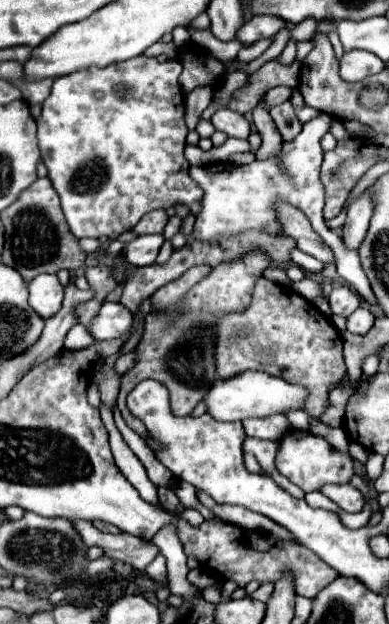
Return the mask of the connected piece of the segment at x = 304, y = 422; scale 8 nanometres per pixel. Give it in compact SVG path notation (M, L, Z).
M290 409L290 411L286 411L286 417L288 417L288 421L290 421L290 425L292 425L292 427L308 429L310 417L308 417L302 409Z

